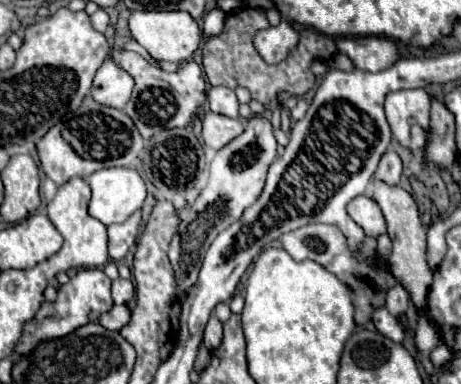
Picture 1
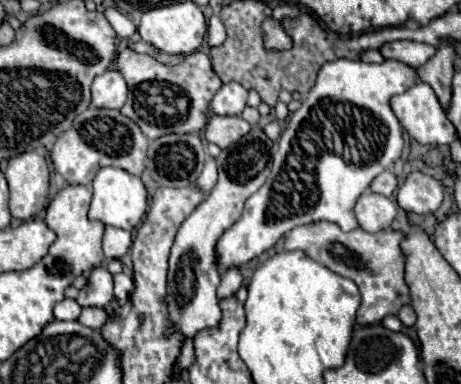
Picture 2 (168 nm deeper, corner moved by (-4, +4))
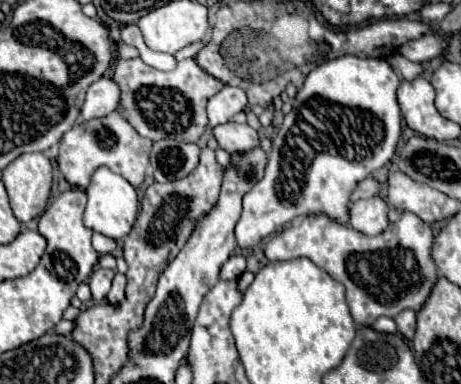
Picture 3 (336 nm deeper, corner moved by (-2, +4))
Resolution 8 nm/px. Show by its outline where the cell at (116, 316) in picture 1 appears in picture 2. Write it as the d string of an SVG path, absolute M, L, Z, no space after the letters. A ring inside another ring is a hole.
M83 308L81 314L79 314L79 318L77 318L77 322L79 322L79 324L85 324L87 328L99 330L99 328L105 324L107 316L109 316L109 314L107 314L103 308Z

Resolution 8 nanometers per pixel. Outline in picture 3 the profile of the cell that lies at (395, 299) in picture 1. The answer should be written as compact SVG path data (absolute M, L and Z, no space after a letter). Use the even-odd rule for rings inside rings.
M403 310L395 316L395 324L399 328L399 332L405 336L405 338L413 338L415 334L415 312L413 310Z

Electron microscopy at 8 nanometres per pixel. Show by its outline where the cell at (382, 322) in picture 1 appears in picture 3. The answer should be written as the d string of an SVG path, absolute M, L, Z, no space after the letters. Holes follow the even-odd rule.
M381 316L373 322L373 326L377 332L397 332L397 324L393 318L387 318L387 316Z

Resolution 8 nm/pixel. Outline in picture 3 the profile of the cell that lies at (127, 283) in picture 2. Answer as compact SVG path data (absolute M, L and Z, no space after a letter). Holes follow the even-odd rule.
M117 272L115 278L113 278L113 286L111 286L109 294L107 294L107 300L111 304L119 304L125 298L125 284L127 284L127 278Z

